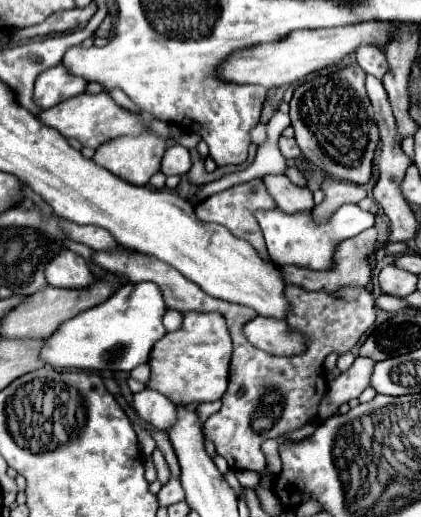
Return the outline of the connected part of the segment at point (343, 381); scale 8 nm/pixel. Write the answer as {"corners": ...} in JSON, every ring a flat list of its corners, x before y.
{"corners":[[356,357,354,365,346,373,340,373,330,383,328,393,324,395,324,399,320,403,318,415,322,419,328,419,330,415,334,415,334,411,342,403,348,403,350,399,360,397,360,393,370,385,372,369,374,369,374,361,372,359,368,359,368,357]]}

